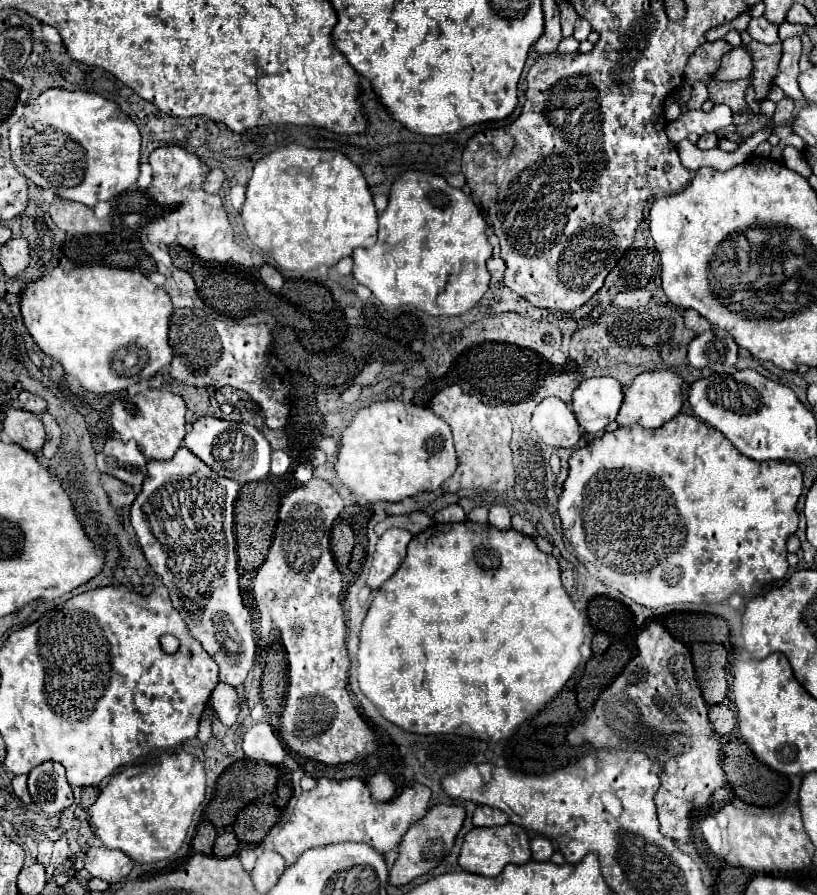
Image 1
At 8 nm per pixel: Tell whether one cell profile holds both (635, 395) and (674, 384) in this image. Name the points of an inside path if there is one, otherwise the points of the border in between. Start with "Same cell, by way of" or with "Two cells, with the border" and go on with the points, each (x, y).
Same cell, by way of (644, 399), (664, 380)

